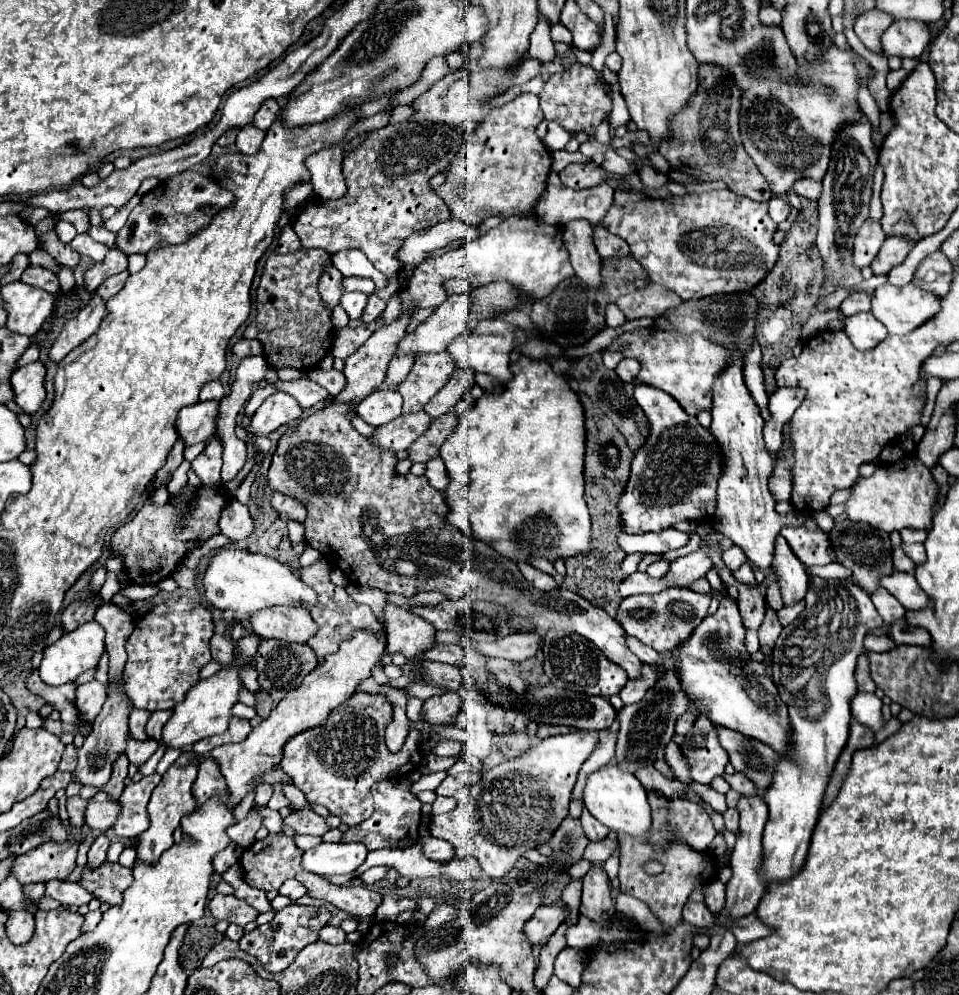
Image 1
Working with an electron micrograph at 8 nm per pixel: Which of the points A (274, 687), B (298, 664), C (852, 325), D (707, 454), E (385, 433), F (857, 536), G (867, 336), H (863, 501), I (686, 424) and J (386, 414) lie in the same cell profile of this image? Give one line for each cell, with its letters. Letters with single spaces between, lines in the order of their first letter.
A B
C G
D I
E
F
H
J

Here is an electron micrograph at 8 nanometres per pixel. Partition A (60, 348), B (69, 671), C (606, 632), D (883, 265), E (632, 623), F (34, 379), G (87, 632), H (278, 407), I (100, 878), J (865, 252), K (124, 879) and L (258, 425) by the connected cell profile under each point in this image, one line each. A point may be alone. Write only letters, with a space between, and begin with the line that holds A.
A
B G
C
D
E
F
H L
I K
J

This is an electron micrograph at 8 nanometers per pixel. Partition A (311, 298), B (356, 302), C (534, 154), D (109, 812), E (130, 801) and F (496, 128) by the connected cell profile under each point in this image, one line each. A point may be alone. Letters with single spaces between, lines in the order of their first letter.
A
B
C F
D
E

